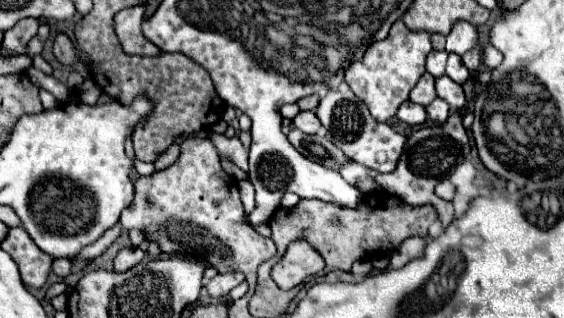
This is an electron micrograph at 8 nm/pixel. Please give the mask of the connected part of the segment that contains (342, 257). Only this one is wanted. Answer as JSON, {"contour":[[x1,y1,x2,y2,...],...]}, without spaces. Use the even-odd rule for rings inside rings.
{"contour":[[316,198,300,200,294,206,294,210,278,208,274,212,274,216,270,220,272,240,278,250,286,250,286,246,294,238,304,236,326,258,326,272,350,270,354,262,366,260,378,252,388,252,388,250,396,248,404,238,410,238,416,234,426,236,428,226,436,220,434,208,428,208,428,206,412,208,408,204,404,204,404,208,402,208,402,206,394,206,394,204,404,204,404,202,398,198,378,198,374,206,370,206,366,202,364,208,350,210,350,208,336,208,334,204,328,204,328,202,322,202],[392,228,404,228,404,230,402,230,402,234,394,234]]}

